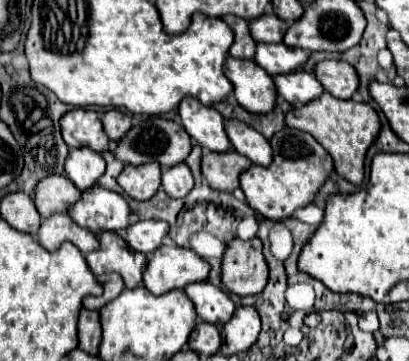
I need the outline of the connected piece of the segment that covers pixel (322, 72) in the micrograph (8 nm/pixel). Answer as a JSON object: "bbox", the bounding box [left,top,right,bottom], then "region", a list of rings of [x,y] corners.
{"bbox":[314,60,358,98],"region":[[[324,60],[316,66],[314,76],[318,82],[336,98],[352,98],[352,94],[358,90],[356,72],[350,64],[338,62],[338,60]]]}

